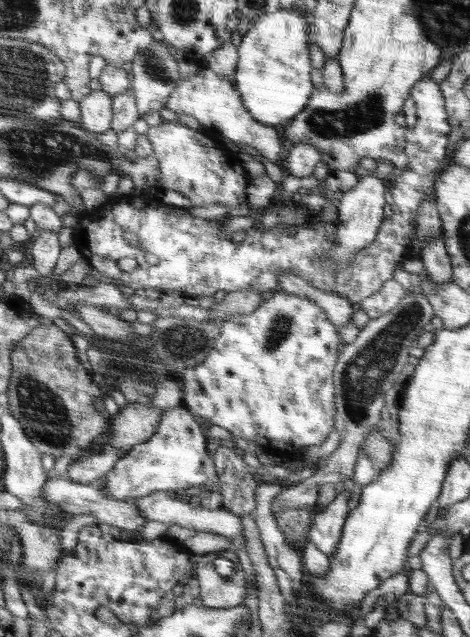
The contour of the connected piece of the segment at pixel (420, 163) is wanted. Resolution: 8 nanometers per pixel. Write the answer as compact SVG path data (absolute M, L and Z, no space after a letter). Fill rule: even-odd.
M430 76L423 78L418 82L411 92L412 99L416 102L416 125L407 127L405 132L404 153L408 159L408 167L403 171L398 171L389 183L388 188L388 213L382 220L380 230L374 238L374 242L368 246L358 250L358 254L354 254L352 264L348 264L346 268L340 270L332 270L332 268L322 268L322 259L326 257L326 253L334 247L336 241L336 229L338 229L338 220L330 221L324 225L316 227L293 226L288 227L286 224L277 224L269 230L258 230L252 226L248 230L244 230L244 239L239 243L232 240L232 233L222 232L222 225L226 223L224 219L200 219L194 217L187 211L177 206L167 205L162 203L158 198L148 197L144 192L133 193L126 197L119 197L114 200L109 200L101 208L96 211L85 210L78 218L78 226L75 227L74 245L79 248L81 257L86 259L88 265L94 267L102 275L118 279L123 286L127 286L132 291L137 289L150 290L155 287L162 289L162 293L168 291L182 291L184 296L212 296L217 291L225 291L232 293L238 290L254 290L263 294L268 294L274 290L279 290L278 275L282 271L294 273L298 277L302 277L312 287L322 291L336 292L346 296L350 302L362 303L364 298L370 297L376 293L388 279L393 278L393 271L398 267L403 267L403 260L409 256L409 244L412 241L416 226L413 226L417 221L417 212L420 205L427 200L436 200L436 190L434 190L434 181L439 176L440 172L446 169L447 162L450 157L448 153L448 136L454 129L448 122L447 112L445 111L445 100L438 88L438 83L434 82ZM124 233L134 233L138 237L138 245L132 246L125 242ZM146 253L156 255L159 261L158 264L151 265L146 262ZM124 257L131 257L136 261L136 267L132 271L120 270L118 261Z

